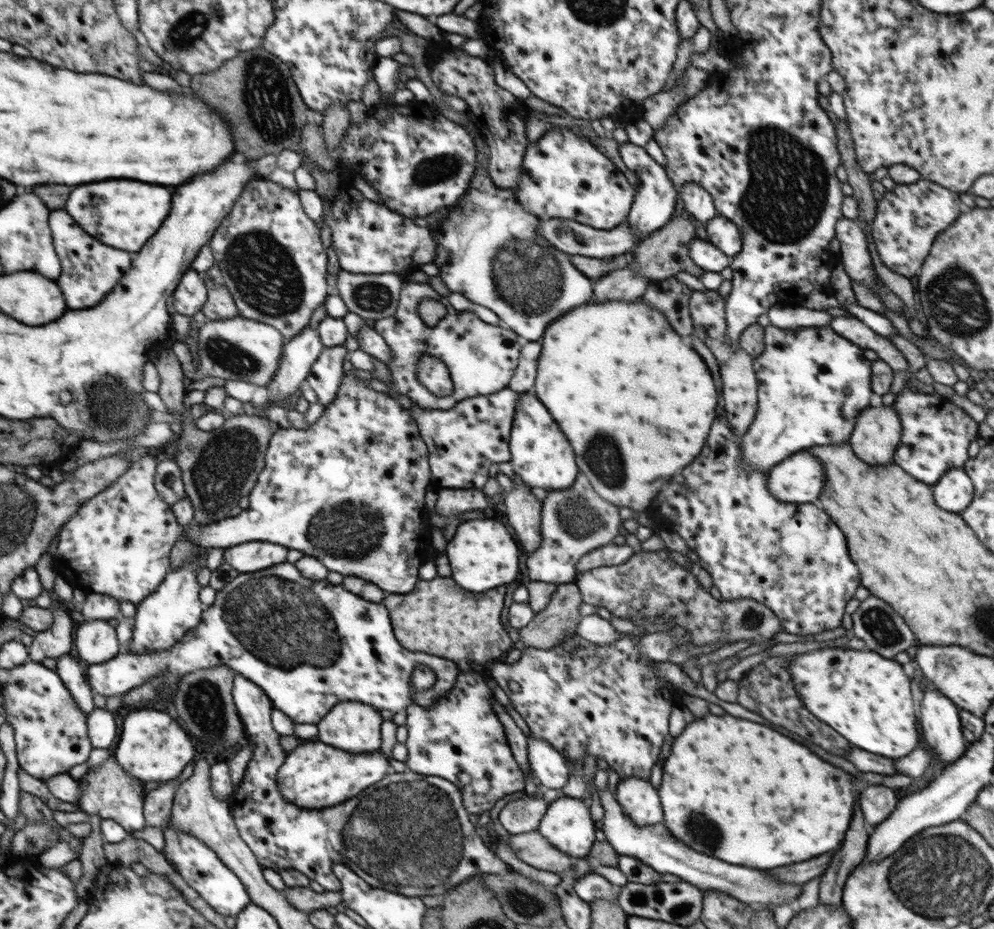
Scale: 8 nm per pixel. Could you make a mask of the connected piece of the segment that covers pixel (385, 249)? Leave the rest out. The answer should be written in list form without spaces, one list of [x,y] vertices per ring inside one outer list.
[[[343,184],[336,200],[330,206],[330,216],[324,216],[324,223],[332,229],[332,247],[338,256],[340,269],[351,274],[394,274],[403,270],[411,271],[416,266],[432,263],[436,258],[437,240],[428,226],[408,219],[385,205],[367,199],[359,190]]]

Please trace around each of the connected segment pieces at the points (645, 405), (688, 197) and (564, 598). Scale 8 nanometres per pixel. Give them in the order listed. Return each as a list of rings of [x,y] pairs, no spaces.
[[[608,299],[600,301],[600,303],[591,301],[576,306],[576,308],[568,310],[564,315],[554,319],[545,328],[540,344],[542,352],[538,359],[534,393],[544,403],[548,412],[554,417],[558,426],[570,441],[575,452],[579,472],[586,475],[590,485],[594,487],[594,490],[602,499],[609,500],[610,503],[619,507],[628,506],[635,511],[636,515],[645,516],[656,493],[666,484],[669,484],[673,476],[678,474],[678,471],[681,471],[696,459],[696,456],[702,450],[702,446],[704,446],[704,442],[706,442],[706,438],[708,438],[710,426],[716,418],[716,406],[718,406],[718,392],[716,392],[716,384],[714,384],[714,378],[712,378],[708,366],[704,364],[704,360],[700,358],[700,354],[696,350],[692,350],[686,342],[682,342],[680,334],[676,334],[672,330],[672,326],[668,324],[668,320],[666,320],[662,311],[642,303],[641,300],[619,301]]]
[[[686,181],[682,186],[678,186],[678,190],[686,206],[685,210],[696,221],[708,223],[717,216],[717,209],[710,193],[700,184]]]
[[[576,583],[557,585],[548,606],[535,613],[534,618],[519,629],[519,640],[528,647],[539,649],[561,644],[568,632],[577,632],[582,602]]]

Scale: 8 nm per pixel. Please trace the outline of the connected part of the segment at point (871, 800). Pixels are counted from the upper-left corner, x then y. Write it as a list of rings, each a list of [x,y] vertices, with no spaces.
[[[868,786],[862,790],[860,804],[866,825],[873,829],[881,824],[894,811],[899,799],[898,791],[887,786]]]

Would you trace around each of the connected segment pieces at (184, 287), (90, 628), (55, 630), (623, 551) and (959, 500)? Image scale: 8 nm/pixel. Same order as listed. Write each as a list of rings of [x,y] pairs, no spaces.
[[[191,269],[177,287],[174,295],[174,306],[181,315],[192,317],[208,302],[208,286],[198,272]]]
[[[92,619],[76,631],[76,656],[86,667],[102,664],[118,654],[116,632],[107,620]]]
[[[56,602],[51,606],[56,617],[52,628],[37,631],[30,647],[30,656],[34,661],[42,662],[44,658],[60,659],[72,650],[72,620],[60,610]]]
[[[608,543],[606,546],[596,548],[596,550],[587,552],[586,555],[582,556],[576,563],[576,576],[593,568],[600,568],[602,565],[613,567],[614,565],[622,564],[633,554],[634,548],[628,544]]]
[[[950,468],[931,487],[936,504],[946,512],[961,513],[974,496],[973,483],[963,468]]]

